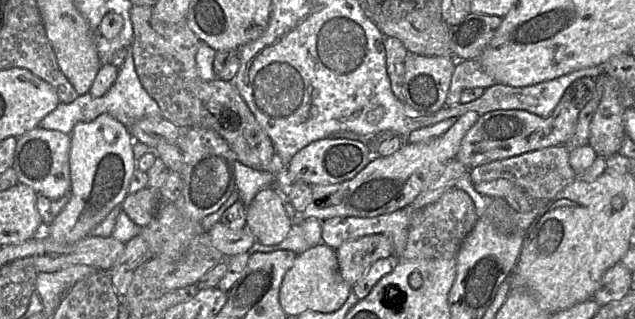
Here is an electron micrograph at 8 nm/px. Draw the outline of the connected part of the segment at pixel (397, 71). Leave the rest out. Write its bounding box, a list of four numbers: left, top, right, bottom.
[384,36,408,101]

